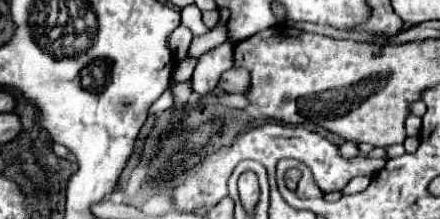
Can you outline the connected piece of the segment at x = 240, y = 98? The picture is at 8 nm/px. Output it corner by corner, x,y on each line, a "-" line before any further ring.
227,94
224,96
219,97
219,103
224,104
228,107
235,108
235,109
244,109
248,105
247,99
241,94

